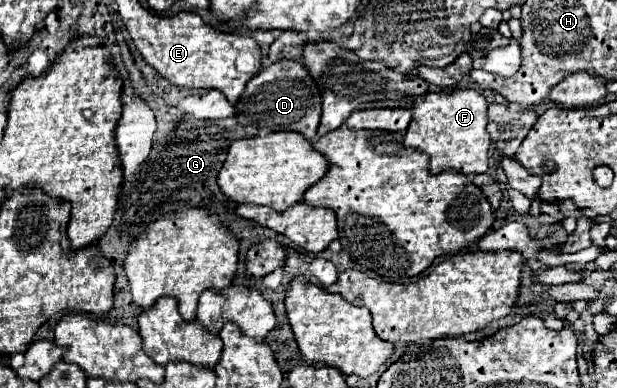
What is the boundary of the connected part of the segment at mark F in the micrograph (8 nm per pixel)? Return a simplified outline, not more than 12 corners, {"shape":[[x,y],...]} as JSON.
{"shape":[[477,90],[415,98],[405,146],[429,172],[483,174],[487,102]]}

